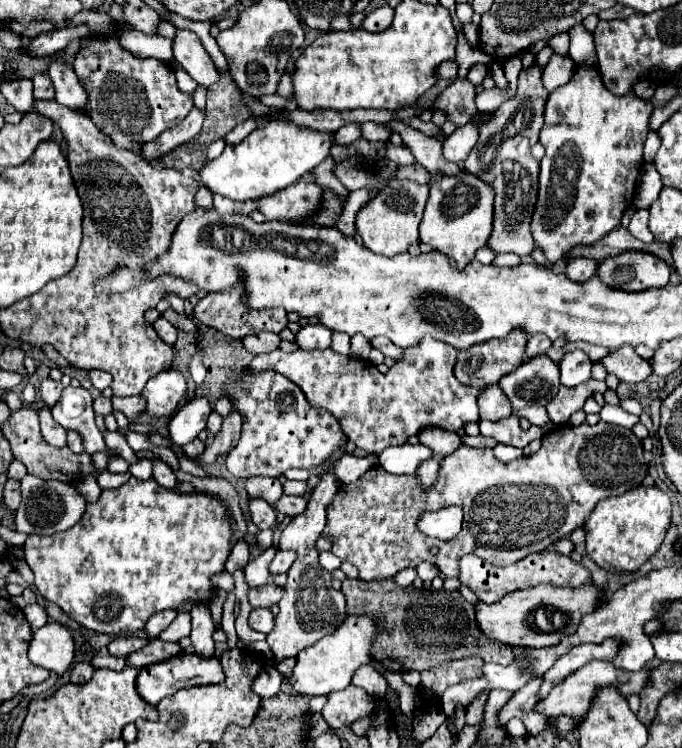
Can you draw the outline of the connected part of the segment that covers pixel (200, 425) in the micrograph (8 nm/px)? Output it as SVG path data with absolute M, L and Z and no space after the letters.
M195 394L193 400L185 404L177 412L177 416L169 422L169 438L179 446L189 444L205 428L209 414L211 414L209 396Z

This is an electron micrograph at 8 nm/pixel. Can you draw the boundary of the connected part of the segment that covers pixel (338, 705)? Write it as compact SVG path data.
M357 686L345 688L343 692L331 692L329 702L323 708L323 718L333 728L351 726L355 720L371 716L375 710L375 700Z

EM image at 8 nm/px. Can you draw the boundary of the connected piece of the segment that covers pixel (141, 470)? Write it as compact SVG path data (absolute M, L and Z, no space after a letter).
M139 460L135 462L131 468L129 468L131 476L133 478L139 478L139 480L147 480L153 476L153 464L149 460Z

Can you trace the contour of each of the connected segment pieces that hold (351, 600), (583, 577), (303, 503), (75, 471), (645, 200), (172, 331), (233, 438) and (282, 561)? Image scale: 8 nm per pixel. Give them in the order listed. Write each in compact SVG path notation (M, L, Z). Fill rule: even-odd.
M343 580L341 592L347 598L347 612L349 614L373 614L383 624L385 630L381 636L377 636L375 646L371 648L371 656L391 672L423 672L429 668L439 666L441 662L455 660L455 658L467 658L467 656L479 656L485 662L497 662L497 664L511 664L513 650L497 640L491 640L479 632L479 624L475 620L475 606L463 598L461 592L449 592L445 588L433 590L433 588L401 588L395 584L395 580Z
M547 548L547 552L541 552L539 556L531 554L531 556L519 560L517 564L511 564L507 568L495 568L493 564L487 564L479 556L463 556L459 560L459 582L463 586L469 586L477 594L479 600L491 604L491 602L497 602L515 590L533 588L539 584L555 584L555 586L577 588L581 584L591 582L591 578L589 578L589 572L581 564L577 564L573 558L561 556L555 550Z
M281 496L275 504L275 510L287 516L299 516L307 508L307 496Z
M23 406L19 410L13 410L11 412L11 420L7 420L7 424L3 424L1 430L7 436L15 458L21 460L27 466L29 474L33 474L33 476L41 476L45 480L69 482L71 476L83 478L83 476L95 474L95 468L91 464L91 456L87 452L75 454L69 448L53 448L53 446L45 444L45 440L41 436L41 430L39 430L39 416L37 416L37 410L35 408Z
M645 162L641 168L641 176L639 176L639 186L637 186L637 194L635 194L635 206L637 208L649 208L651 202L659 196L663 184L661 184L661 176L655 170L653 162Z
M161 316L159 320L153 322L153 328L155 328L157 334L161 336L161 340L165 340L167 344L175 344L175 340L177 340L177 328L175 328L169 320L165 320L165 318Z
M229 396L229 402L231 402L231 414L223 418L221 430L219 430L219 434L215 434L213 444L207 446L207 448L203 450L203 454L197 458L197 464L199 464L199 466L203 466L203 464L213 464L213 462L217 460L217 456L231 452L231 448L235 448L235 444L237 444L237 440L239 440L239 436L241 436L243 416L241 416L239 410L235 408L231 396Z
M277 550L275 558L271 560L271 566L269 566L271 576L287 572L293 562L295 562L295 552L291 552L291 550Z

